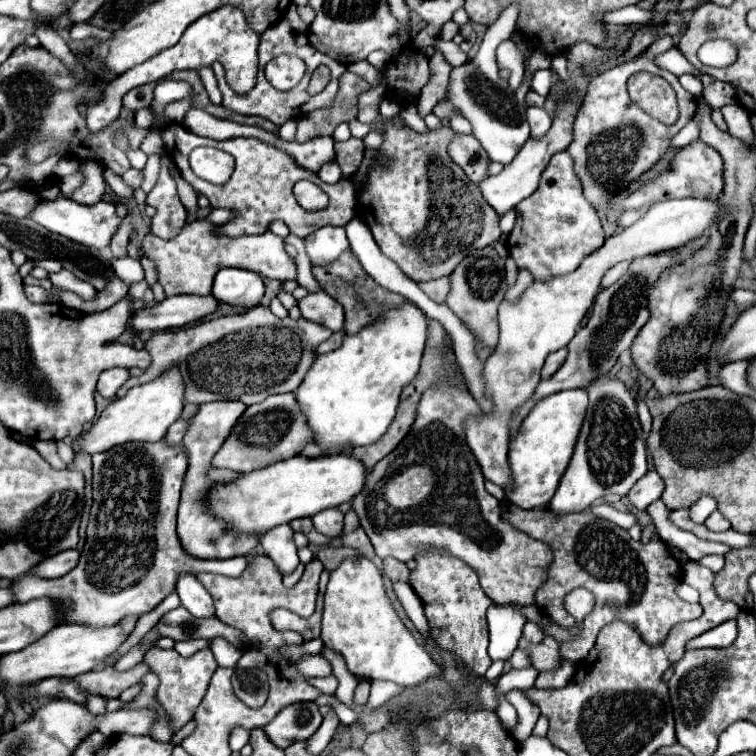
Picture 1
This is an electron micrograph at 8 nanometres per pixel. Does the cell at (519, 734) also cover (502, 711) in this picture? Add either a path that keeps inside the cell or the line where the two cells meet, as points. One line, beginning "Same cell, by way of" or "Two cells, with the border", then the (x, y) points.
Two cells, with the border (505, 695), (505, 698), (515, 707), (515, 710), (518, 714), (517, 727), (510, 732)

